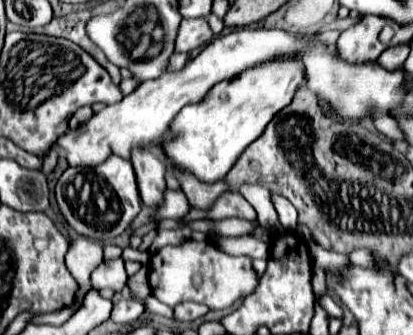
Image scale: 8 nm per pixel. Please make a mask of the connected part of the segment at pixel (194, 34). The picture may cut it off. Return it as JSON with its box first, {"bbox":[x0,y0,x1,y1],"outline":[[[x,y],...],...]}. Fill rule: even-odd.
{"bbox":[175,18,213,54],"outline":[[[205,18],[183,20],[177,30],[177,38],[175,38],[175,52],[191,54],[197,48],[205,46],[211,38],[213,38],[213,32]]]}

